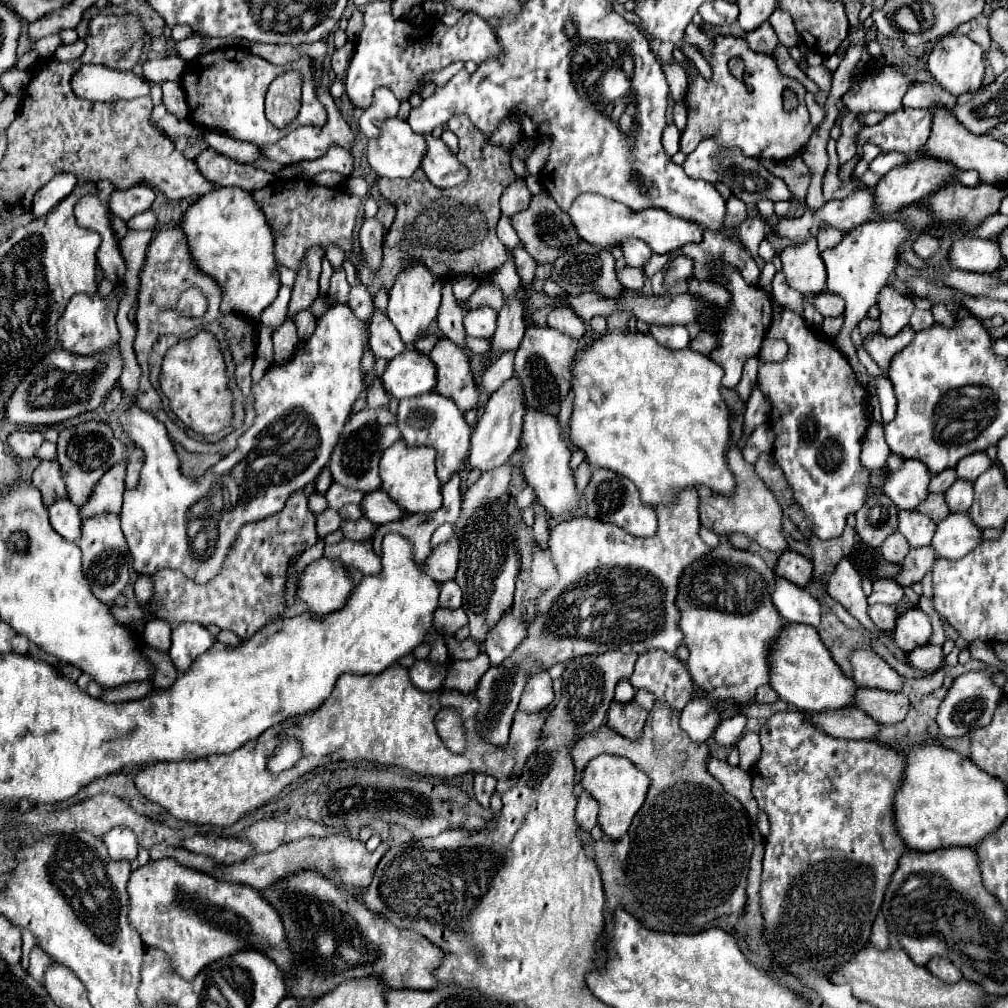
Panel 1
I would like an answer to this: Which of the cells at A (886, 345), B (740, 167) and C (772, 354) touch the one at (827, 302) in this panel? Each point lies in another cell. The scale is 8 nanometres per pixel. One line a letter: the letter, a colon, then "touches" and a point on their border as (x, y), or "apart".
A: apart
B: apart
C: apart

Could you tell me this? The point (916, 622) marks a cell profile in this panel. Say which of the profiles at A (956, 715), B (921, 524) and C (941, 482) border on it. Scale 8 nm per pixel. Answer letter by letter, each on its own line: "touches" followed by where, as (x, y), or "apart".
A: apart
B: apart
C: apart

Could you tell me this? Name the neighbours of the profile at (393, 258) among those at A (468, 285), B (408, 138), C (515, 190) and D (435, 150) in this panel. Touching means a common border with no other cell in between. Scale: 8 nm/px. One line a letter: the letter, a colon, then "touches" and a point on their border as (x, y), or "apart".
A: touches (467, 275)
B: touches (400, 177)
C: touches (502, 193)
D: touches (448, 187)

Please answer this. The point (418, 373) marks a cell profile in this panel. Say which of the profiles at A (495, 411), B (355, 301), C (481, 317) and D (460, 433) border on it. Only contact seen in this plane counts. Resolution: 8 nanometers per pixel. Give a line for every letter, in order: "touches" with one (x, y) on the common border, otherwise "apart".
A: apart
B: apart
C: apart
D: touches (416, 395)

